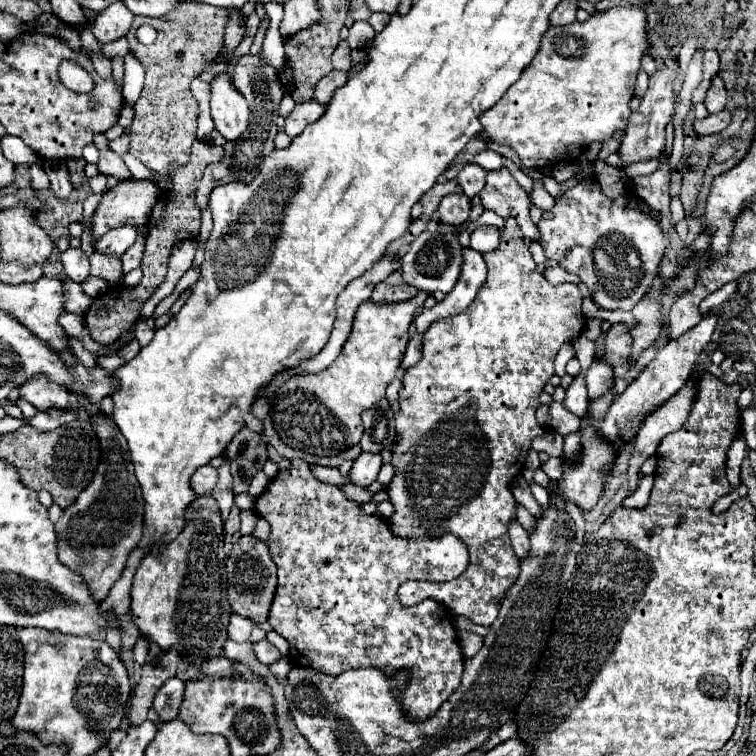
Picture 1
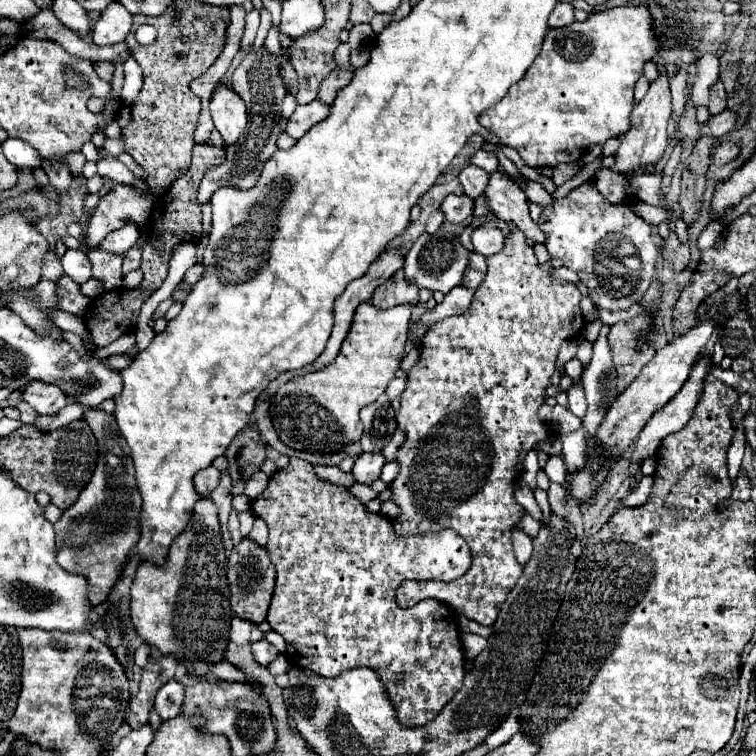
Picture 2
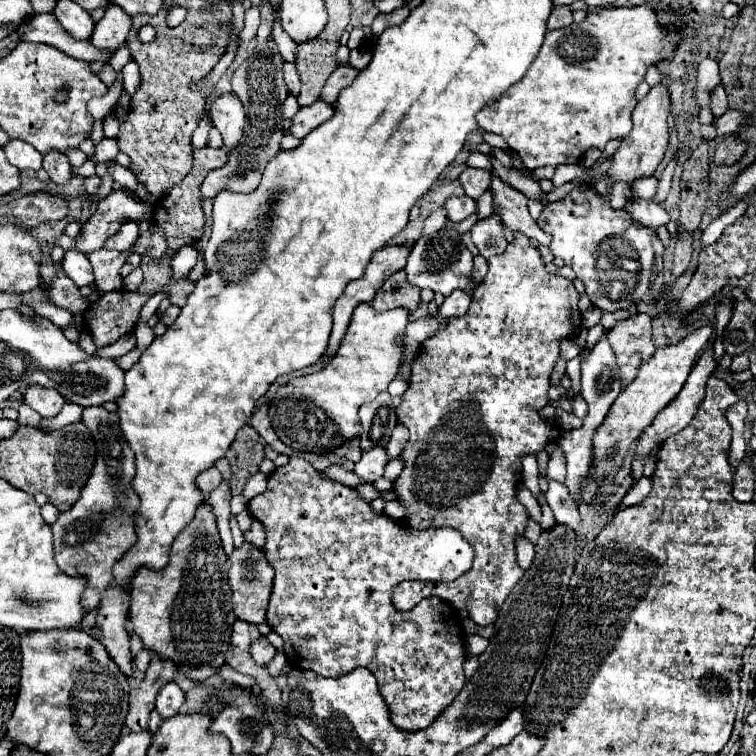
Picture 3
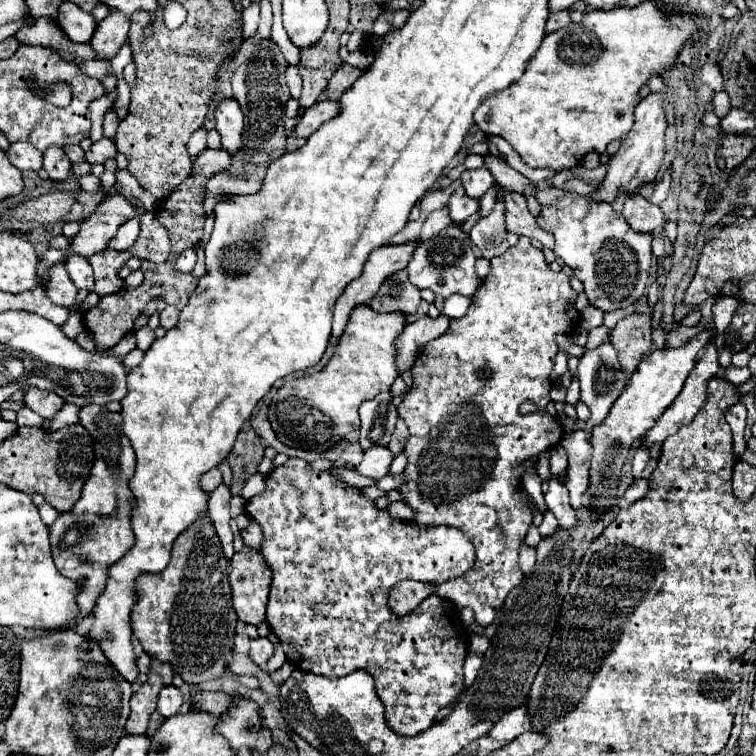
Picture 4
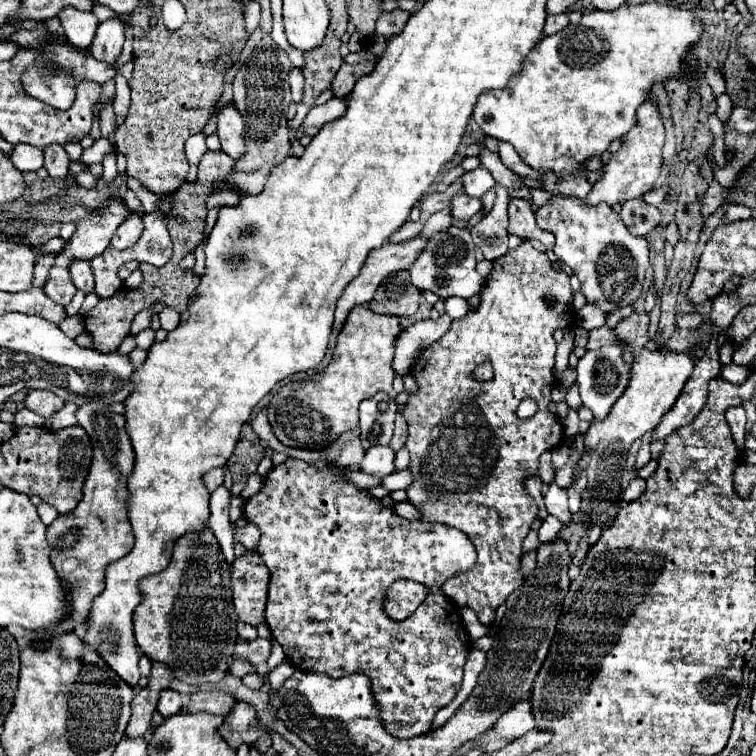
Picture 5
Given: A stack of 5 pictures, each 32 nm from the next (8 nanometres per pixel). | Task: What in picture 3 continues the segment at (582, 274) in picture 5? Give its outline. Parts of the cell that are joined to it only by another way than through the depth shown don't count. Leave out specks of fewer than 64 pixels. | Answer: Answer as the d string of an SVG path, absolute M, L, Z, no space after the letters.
M592 186L574 188L562 200L546 204L538 226L552 236L550 252L576 272L596 308L626 310L648 292L656 258L652 246L658 238L656 230L636 224L624 208L612 208Z

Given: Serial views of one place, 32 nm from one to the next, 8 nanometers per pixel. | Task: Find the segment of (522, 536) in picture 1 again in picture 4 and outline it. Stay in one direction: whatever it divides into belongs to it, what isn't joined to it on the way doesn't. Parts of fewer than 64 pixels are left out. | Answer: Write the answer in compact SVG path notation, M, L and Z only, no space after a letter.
M526 542L520 544L520 568L524 574L530 574L532 568L534 568L534 562L536 562L536 550L532 546L528 546Z

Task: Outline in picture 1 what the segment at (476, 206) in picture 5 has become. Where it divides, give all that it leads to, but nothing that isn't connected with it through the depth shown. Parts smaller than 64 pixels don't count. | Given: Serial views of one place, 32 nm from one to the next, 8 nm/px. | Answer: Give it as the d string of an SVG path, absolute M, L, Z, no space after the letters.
M448 194L442 198L440 206L438 206L438 214L440 214L440 222L444 224L462 224L468 220L468 212L470 212L470 198L464 194Z

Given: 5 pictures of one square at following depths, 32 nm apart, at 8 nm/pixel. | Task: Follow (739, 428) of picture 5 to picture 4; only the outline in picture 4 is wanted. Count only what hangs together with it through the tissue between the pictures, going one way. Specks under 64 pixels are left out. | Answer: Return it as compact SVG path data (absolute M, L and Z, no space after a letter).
M742 402L730 406L726 410L726 422L732 428L734 436L734 460L740 460L742 454L746 452L746 442L744 442L744 426L746 426L746 406Z

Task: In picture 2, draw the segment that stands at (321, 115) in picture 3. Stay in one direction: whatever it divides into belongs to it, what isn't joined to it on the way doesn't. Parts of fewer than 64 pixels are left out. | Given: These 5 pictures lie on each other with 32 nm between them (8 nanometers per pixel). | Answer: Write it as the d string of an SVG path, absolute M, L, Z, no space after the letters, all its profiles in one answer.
M312 100L312 104L304 104L304 106L298 104L294 114L288 118L286 134L290 134L292 138L300 138L310 126L318 124L326 116L328 116L328 106L322 104L320 100Z

